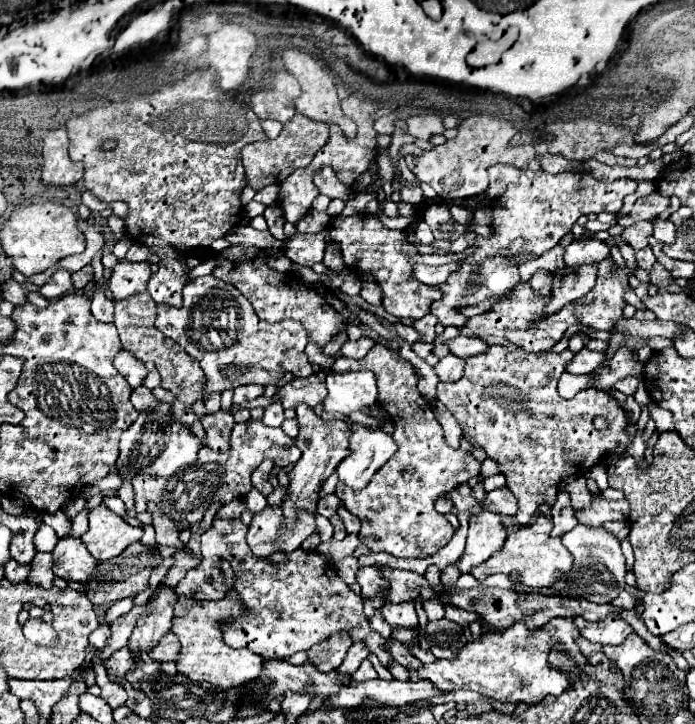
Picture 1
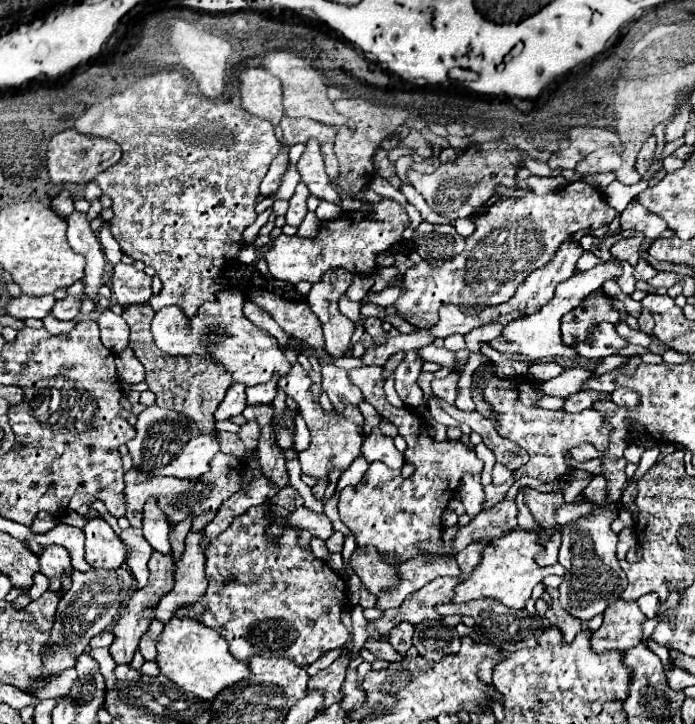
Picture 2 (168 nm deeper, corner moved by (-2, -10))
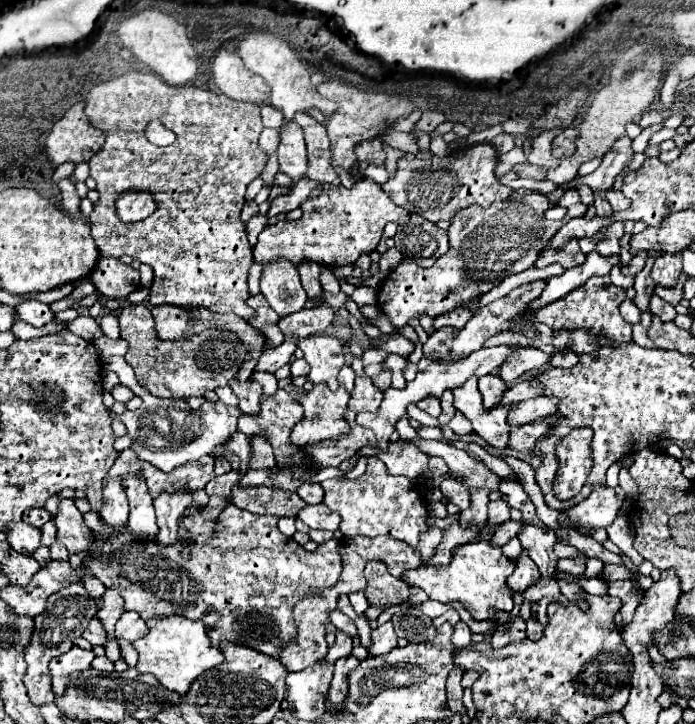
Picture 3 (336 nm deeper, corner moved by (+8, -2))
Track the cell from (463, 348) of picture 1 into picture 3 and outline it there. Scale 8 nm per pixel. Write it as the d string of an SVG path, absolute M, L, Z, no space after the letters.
M385 335L385 341L379 341L375 345L377 349L385 349L387 353L395 353L395 355L411 355L413 353L413 343L409 339L405 339L403 335Z

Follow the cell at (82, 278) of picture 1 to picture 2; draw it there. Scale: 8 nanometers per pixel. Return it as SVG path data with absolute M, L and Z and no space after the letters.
M67 295L65 299L55 303L51 315L57 319L63 319L63 321L73 321L79 315L81 299L83 299L83 295Z

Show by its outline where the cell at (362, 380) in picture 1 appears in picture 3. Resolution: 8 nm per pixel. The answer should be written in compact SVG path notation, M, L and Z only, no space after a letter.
M309 335L297 341L299 349L305 353L305 361L311 365L309 381L327 383L337 389L337 373L345 365L343 341L335 335Z

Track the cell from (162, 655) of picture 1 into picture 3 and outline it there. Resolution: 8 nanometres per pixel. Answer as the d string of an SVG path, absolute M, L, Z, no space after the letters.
M127 611L119 617L117 621L117 639L125 639L125 641L135 641L135 639L141 639L141 635L145 635L145 631L149 631L149 627L145 625L145 621L139 617L139 613L133 613L133 611Z

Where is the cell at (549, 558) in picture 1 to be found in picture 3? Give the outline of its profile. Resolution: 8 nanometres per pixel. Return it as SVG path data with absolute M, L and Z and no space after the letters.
M477 539L473 543L461 545L453 551L453 561L449 565L425 565L401 575L409 587L421 587L429 599L439 603L463 605L471 619L485 621L491 619L491 611L511 611L513 599L507 591L507 577L513 573L513 565L501 555L499 547L493 547L487 539Z

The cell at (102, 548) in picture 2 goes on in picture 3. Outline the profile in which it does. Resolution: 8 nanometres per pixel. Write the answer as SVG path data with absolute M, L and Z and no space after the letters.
M61 499L59 511L51 517L57 527L57 541L67 547L69 553L77 553L85 547L95 547L97 539L91 541L89 527L83 521L83 515L75 507L73 499Z

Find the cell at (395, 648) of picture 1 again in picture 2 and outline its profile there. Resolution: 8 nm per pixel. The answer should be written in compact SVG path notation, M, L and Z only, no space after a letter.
M367 641L365 649L369 649L377 659L383 659L383 661L389 661L389 663L403 661L403 657L395 649L391 649L391 645L387 641Z

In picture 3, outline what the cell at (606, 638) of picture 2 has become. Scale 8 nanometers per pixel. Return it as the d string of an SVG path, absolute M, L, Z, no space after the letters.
M623 579L623 581L611 581L609 583L609 595L615 595L623 601L623 607L621 607L621 617L623 617L623 623L629 625L631 619L633 619L633 613L637 609L637 605L641 603L643 599L643 591L639 591L631 579Z

